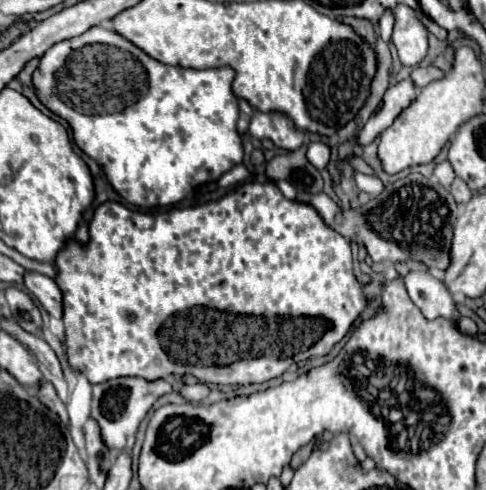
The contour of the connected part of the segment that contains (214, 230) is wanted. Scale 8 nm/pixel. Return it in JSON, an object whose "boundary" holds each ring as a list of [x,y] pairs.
{"boundary":[[[273,181],[269,183],[243,183],[219,201],[209,201],[185,209],[169,209],[163,213],[139,213],[117,201],[105,201],[95,209],[89,225],[89,241],[83,245],[69,239],[55,257],[55,283],[63,293],[63,323],[65,345],[71,369],[83,373],[89,383],[105,383],[117,377],[141,377],[145,381],[167,379],[169,375],[195,375],[203,383],[219,385],[251,385],[279,377],[295,359],[311,355],[325,355],[331,347],[345,337],[351,323],[365,309],[361,285],[351,269],[351,243],[335,233],[319,213],[299,201],[289,201],[281,195]]]}

